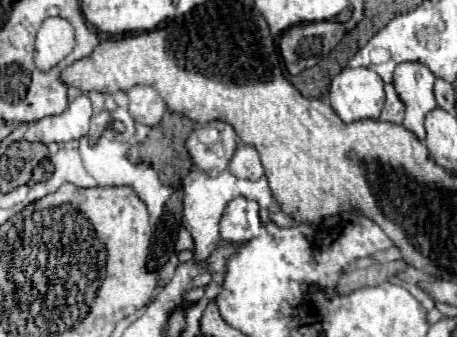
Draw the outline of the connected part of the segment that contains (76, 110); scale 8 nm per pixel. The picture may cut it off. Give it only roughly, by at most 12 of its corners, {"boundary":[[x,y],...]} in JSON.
{"boundary":[[90,99],[30,123],[24,139],[64,143],[88,135]]}

